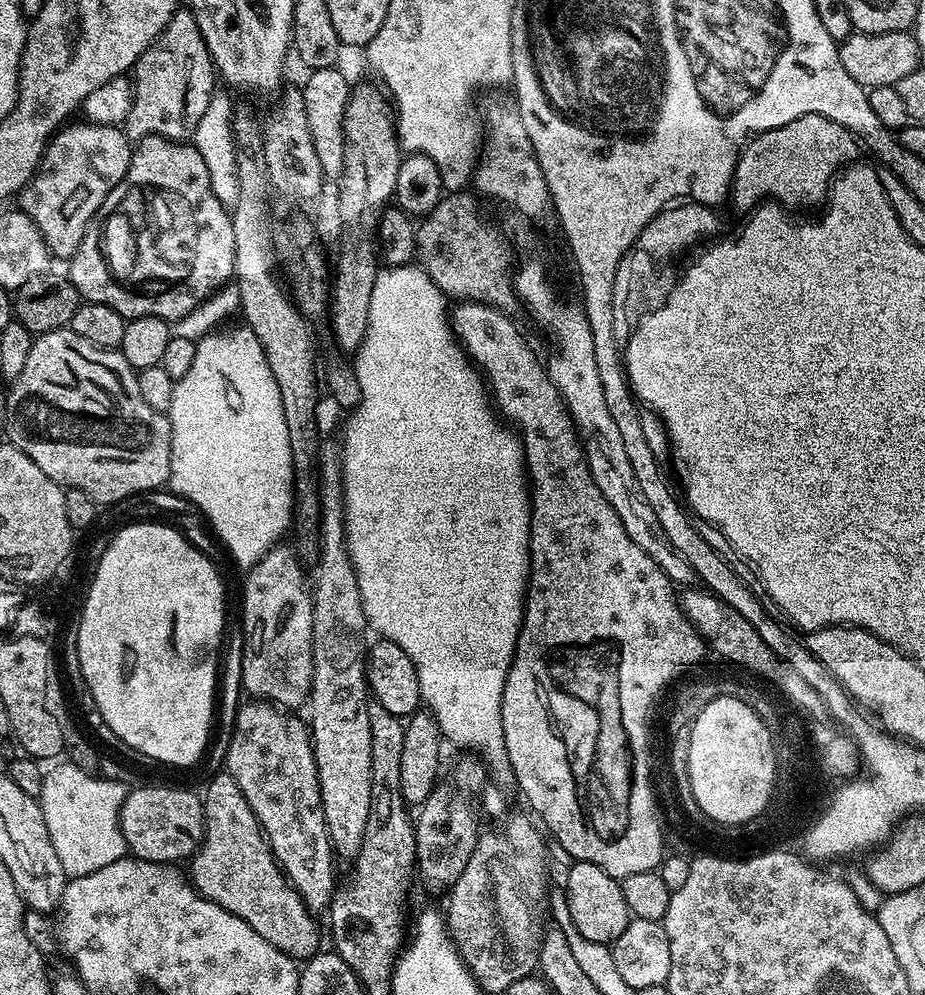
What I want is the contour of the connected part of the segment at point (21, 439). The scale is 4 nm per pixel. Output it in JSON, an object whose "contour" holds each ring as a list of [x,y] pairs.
{"contour":[[[71,327],[56,328],[53,332],[45,332],[37,335],[32,341],[30,358],[26,358],[26,366],[22,366],[22,374],[11,381],[8,392],[8,401],[4,404],[4,432],[7,443],[13,444],[18,450],[22,450],[46,474],[55,484],[65,489],[77,488],[82,490],[97,505],[115,506],[120,500],[139,497],[141,494],[155,492],[163,489],[168,483],[170,472],[170,446],[172,445],[172,428],[168,424],[168,417],[163,412],[155,412],[142,398],[137,388],[137,373],[126,362],[126,358],[118,350],[96,348],[86,338],[78,338],[78,334],[72,332]]]}

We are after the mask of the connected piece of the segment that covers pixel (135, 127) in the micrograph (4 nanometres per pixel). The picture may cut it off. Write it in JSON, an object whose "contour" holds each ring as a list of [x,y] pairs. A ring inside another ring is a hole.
{"contour":[[[187,7],[176,9],[156,41],[136,60],[130,79],[132,105],[126,121],[127,135],[132,138],[161,136],[166,140],[187,141],[196,129],[198,118],[206,112],[206,106],[212,100],[212,87],[218,84],[212,56],[198,30],[194,14]]]}

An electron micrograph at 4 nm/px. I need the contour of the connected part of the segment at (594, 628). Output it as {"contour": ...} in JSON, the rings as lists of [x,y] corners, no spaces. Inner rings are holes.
{"contour":[[[460,302],[455,307],[450,312],[453,337],[466,353],[468,360],[482,373],[495,407],[505,417],[508,415],[513,420],[511,423],[518,433],[518,439],[524,450],[526,480],[530,485],[532,525],[528,531],[530,567],[528,586],[524,593],[524,623],[520,626],[516,655],[512,658],[512,665],[502,694],[502,730],[506,742],[506,754],[514,770],[516,788],[528,799],[529,806],[533,808],[531,811],[535,813],[538,820],[540,815],[539,823],[547,829],[551,839],[560,843],[562,850],[566,850],[566,854],[570,854],[573,861],[590,862],[598,866],[598,870],[606,870],[606,874],[610,874],[618,881],[626,879],[630,874],[657,871],[666,853],[660,849],[660,832],[656,832],[656,816],[652,816],[652,800],[648,800],[648,784],[644,784],[644,760],[636,760],[636,756],[644,752],[644,728],[640,728],[640,721],[656,689],[661,688],[661,685],[664,685],[673,673],[695,669],[700,664],[699,660],[703,658],[704,652],[706,653],[706,645],[702,637],[696,633],[694,625],[684,616],[684,611],[680,609],[678,592],[672,581],[666,578],[666,574],[662,574],[662,570],[658,570],[650,554],[644,553],[639,546],[634,546],[634,542],[630,542],[630,538],[622,530],[622,521],[618,519],[618,514],[614,514],[614,506],[610,506],[610,502],[602,498],[602,490],[598,490],[588,469],[588,462],[584,459],[584,450],[580,446],[576,428],[572,425],[569,409],[565,408],[564,399],[560,397],[554,382],[549,380],[541,357],[539,360],[532,353],[531,346],[524,341],[523,334],[516,329],[515,322],[510,320],[512,318],[507,313],[492,307],[491,304],[479,302]]]}

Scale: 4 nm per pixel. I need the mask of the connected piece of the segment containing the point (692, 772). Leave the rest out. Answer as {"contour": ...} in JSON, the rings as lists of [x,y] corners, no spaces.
{"contour":[[[714,699],[697,714],[689,738],[689,780],[693,798],[708,818],[727,826],[741,825],[767,807],[774,776],[772,756],[768,756],[768,736],[761,725],[755,710],[735,699]]]}

